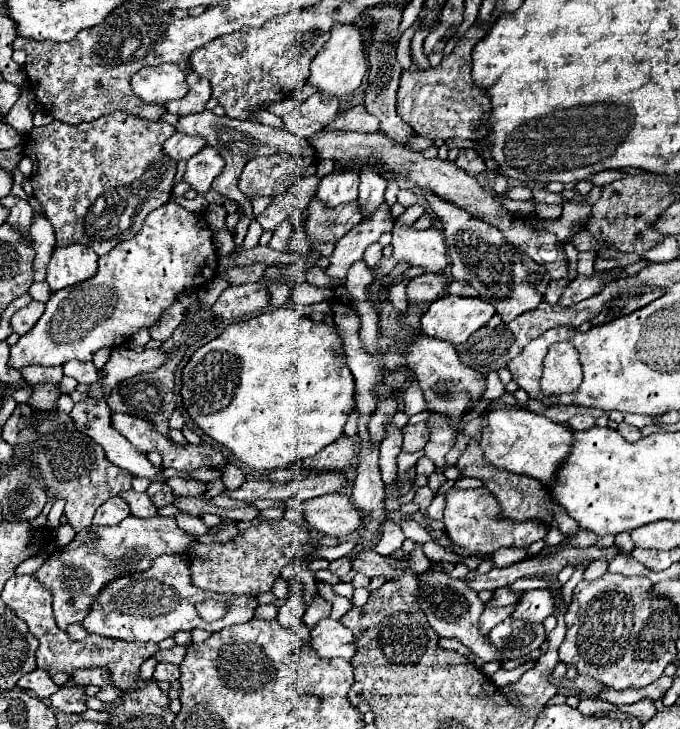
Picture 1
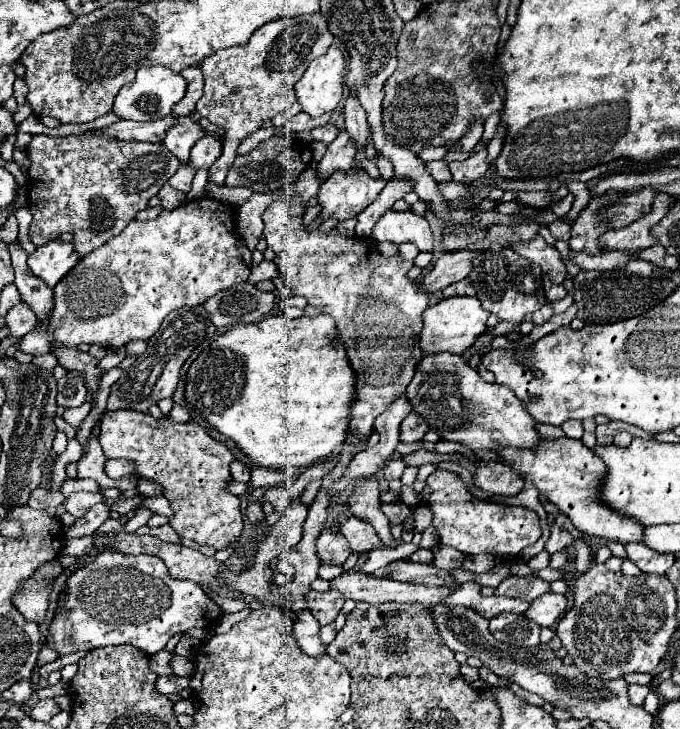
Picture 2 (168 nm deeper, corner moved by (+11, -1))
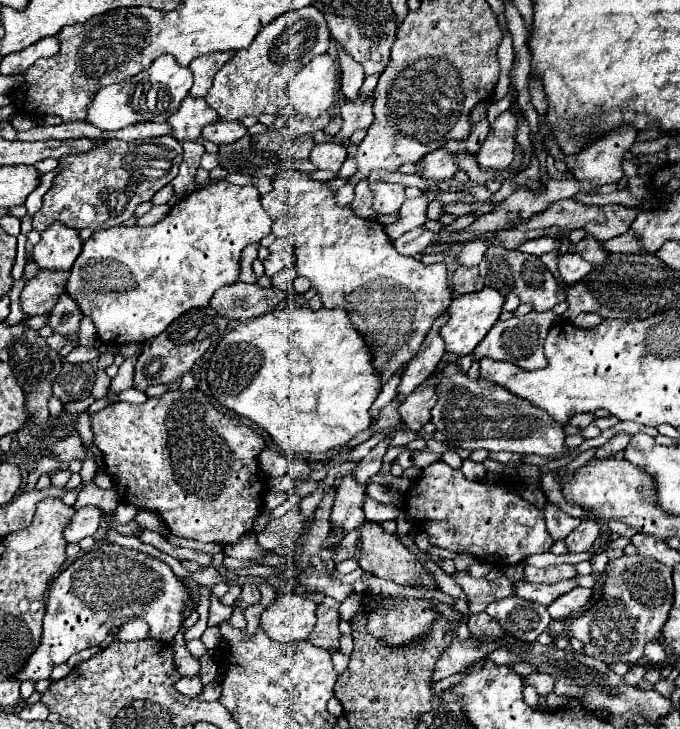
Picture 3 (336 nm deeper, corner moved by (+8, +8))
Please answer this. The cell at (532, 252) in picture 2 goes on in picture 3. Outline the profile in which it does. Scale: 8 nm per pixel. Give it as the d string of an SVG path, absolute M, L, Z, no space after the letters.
M564 254L558 256L558 270L560 270L560 278L566 284L576 284L576 280L584 280L592 272L592 264L588 264L580 256Z

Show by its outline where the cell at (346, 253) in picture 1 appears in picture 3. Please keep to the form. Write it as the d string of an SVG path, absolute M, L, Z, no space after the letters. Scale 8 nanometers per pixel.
M440 148L436 152L430 152L420 162L422 162L422 170L418 174L422 178L432 180L434 184L450 180L460 170L460 166L456 164L456 154L444 150L444 148Z

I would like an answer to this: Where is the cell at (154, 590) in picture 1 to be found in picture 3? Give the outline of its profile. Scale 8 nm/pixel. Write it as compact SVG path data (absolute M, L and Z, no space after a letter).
M104 544L90 550L52 580L42 642L14 678L20 682L50 678L54 666L88 646L100 646L114 626L122 626L132 618L142 618L150 624L150 638L172 642L180 628L184 602L188 598L186 584L158 558L136 550L124 550L118 544Z

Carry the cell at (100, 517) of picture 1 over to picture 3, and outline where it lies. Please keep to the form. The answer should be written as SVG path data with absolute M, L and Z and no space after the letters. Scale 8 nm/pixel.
M84 506L76 510L70 524L64 528L64 540L78 544L82 538L92 536L98 530L98 524L102 520L102 512L96 506Z

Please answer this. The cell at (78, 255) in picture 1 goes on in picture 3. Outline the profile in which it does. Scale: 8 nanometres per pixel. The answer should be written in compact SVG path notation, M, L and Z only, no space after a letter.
M54 222L42 232L40 242L34 246L34 262L40 268L70 270L78 254L82 252L80 234L60 222Z

